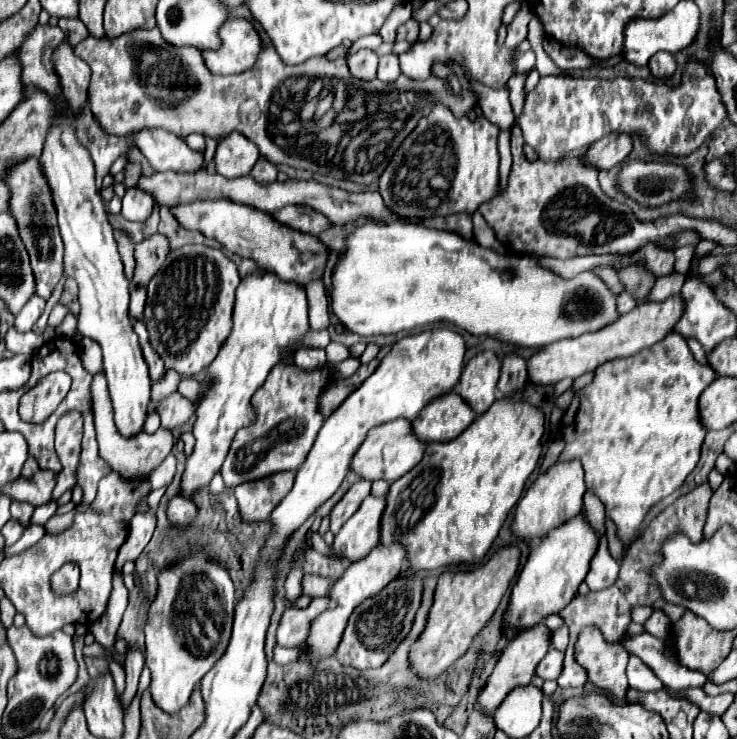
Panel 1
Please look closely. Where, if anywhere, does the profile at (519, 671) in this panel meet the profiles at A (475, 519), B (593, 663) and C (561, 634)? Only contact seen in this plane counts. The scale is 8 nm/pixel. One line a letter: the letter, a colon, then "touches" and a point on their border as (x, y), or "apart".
A: apart
B: apart
C: touches (551, 639)

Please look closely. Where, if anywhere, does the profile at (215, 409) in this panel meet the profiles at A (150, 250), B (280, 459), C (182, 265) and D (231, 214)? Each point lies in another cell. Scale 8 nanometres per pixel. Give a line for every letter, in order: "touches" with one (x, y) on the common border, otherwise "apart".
A: apart
B: touches (255, 411)
C: touches (231, 325)
D: touches (284, 280)

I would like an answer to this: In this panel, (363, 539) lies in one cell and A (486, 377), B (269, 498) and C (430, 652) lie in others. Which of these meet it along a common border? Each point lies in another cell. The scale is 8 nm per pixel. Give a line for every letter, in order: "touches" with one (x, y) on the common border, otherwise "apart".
A: apart
B: apart
C: apart

